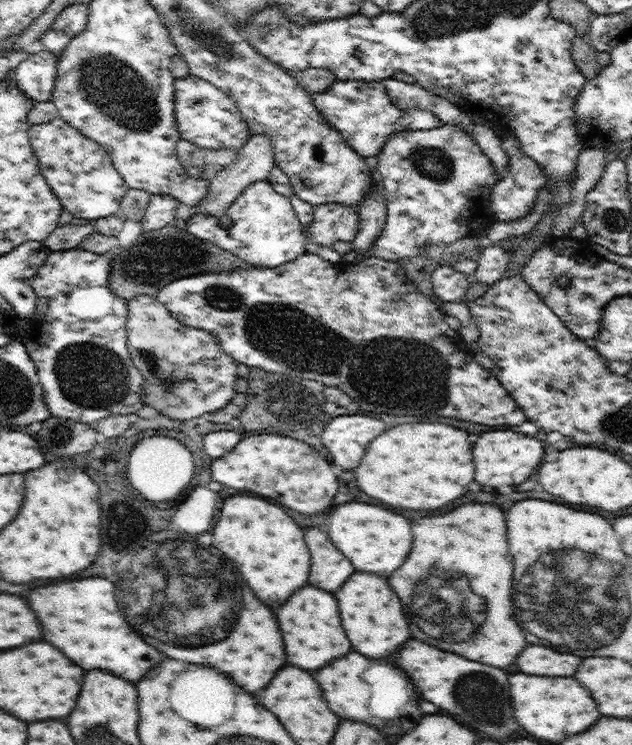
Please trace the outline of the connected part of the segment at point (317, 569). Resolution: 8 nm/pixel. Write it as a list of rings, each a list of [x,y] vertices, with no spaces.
[[[310,528],[306,532],[306,544],[312,556],[310,584],[328,592],[338,590],[354,572],[350,560],[344,554],[340,554],[340,550],[336,550],[326,530]]]

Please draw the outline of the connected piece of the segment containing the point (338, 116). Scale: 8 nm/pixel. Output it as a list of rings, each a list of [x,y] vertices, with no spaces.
[[[336,80],[325,92],[312,93],[311,96],[316,110],[329,122],[329,126],[364,158],[378,156],[392,134],[409,129],[432,130],[441,126],[441,120],[431,110],[402,110],[394,106],[382,81]]]

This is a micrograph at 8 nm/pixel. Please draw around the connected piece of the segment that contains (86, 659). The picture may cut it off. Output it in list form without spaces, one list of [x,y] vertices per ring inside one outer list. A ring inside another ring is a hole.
[[[106,578],[60,582],[54,586],[36,588],[26,598],[40,620],[42,638],[60,648],[84,670],[104,668],[130,682],[138,682],[162,660],[162,654],[154,646],[146,644],[140,634],[132,630],[132,626],[128,626],[116,604],[114,584]]]

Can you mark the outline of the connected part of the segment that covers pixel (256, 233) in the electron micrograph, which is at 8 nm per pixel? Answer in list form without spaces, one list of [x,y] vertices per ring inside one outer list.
[[[267,180],[249,184],[223,217],[194,211],[180,222],[192,236],[213,242],[255,267],[279,267],[307,252],[306,231],[289,198],[278,194]]]

